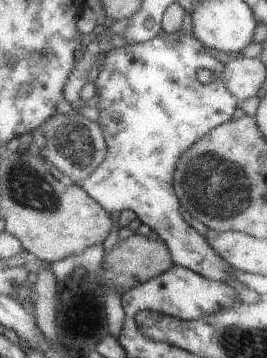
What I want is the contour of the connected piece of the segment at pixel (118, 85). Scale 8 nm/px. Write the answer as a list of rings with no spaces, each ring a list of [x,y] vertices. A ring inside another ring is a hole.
[[[161,29],[150,40],[127,47],[119,46],[105,55],[94,81],[97,94],[91,101],[98,111],[96,122],[106,147],[104,158],[87,177],[76,184],[107,213],[117,210],[121,212],[123,209],[133,211],[140,223],[157,233],[158,239],[167,246],[175,266],[190,269],[208,280],[223,282],[230,278],[233,281],[231,273],[234,269],[202,235],[181,218],[180,203],[172,188],[172,177],[179,155],[207,131],[231,118],[235,108],[239,107],[239,103],[220,80],[223,64],[213,55],[205,53],[204,48],[192,35],[183,35],[180,30],[166,33]],[[197,69],[208,69],[213,72],[215,79],[209,83],[200,83],[195,78]]]

